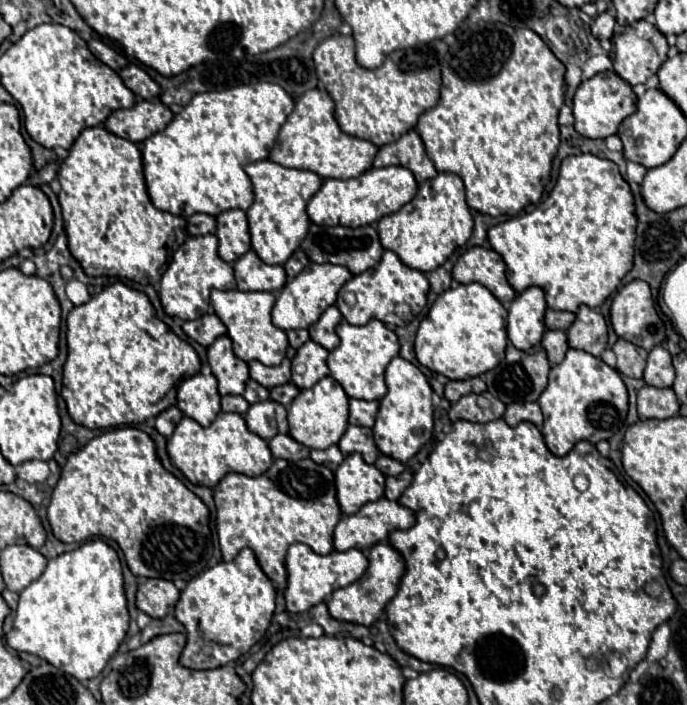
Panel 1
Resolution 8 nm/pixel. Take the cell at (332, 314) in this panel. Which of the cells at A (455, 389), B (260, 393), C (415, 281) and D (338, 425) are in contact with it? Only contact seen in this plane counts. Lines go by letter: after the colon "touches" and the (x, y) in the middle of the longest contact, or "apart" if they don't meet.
A: apart
B: apart
C: touches (339, 311)
D: apart

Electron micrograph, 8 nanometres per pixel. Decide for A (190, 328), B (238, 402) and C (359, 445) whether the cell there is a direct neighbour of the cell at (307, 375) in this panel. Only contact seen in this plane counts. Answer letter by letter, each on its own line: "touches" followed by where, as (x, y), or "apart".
A: apart
B: apart
C: apart

